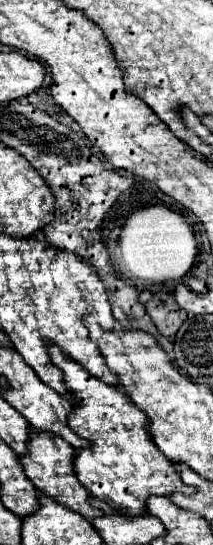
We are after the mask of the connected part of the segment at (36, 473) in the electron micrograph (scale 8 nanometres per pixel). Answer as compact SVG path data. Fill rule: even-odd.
M31 431L31 445L29 445L29 453L21 457L23 463L23 471L25 475L33 481L33 485L47 497L51 497L55 503L83 515L85 519L93 519L103 515L101 509L95 509L89 503L89 491L77 481L77 477L73 475L73 459L75 459L75 449L71 445L67 445L63 439L59 439L59 435L51 435L51 433L41 433L41 431Z

